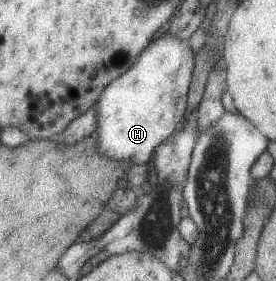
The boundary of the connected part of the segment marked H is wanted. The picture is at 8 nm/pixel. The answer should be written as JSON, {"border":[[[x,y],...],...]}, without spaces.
{"border":[[[167,31],[148,43],[132,67],[101,89],[94,103],[97,150],[106,158],[129,165],[149,163],[157,145],[184,120],[193,67],[193,53],[186,40],[175,38]]]}

